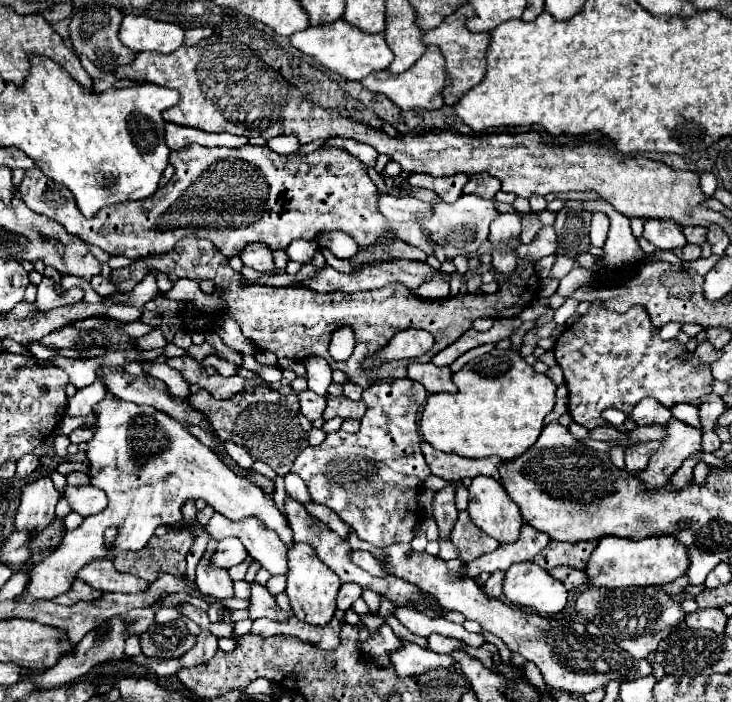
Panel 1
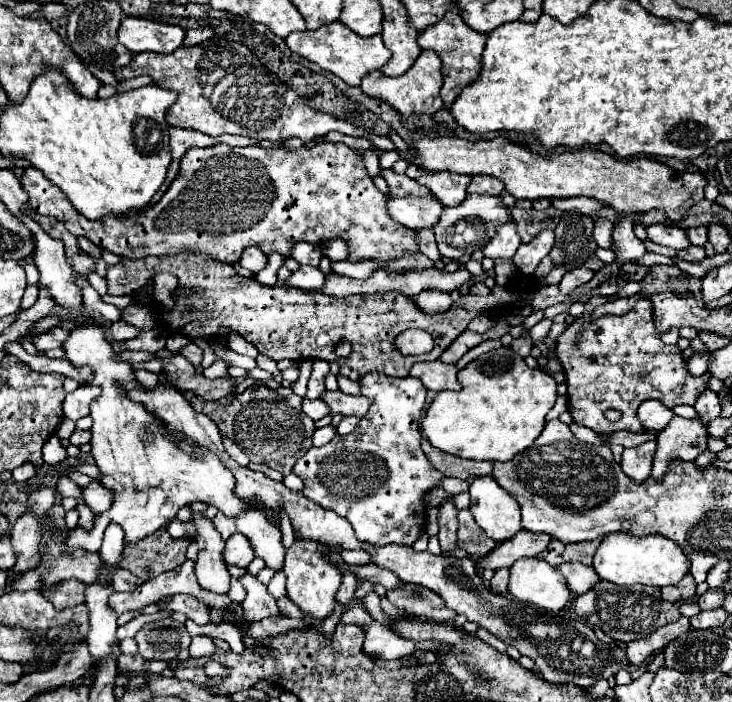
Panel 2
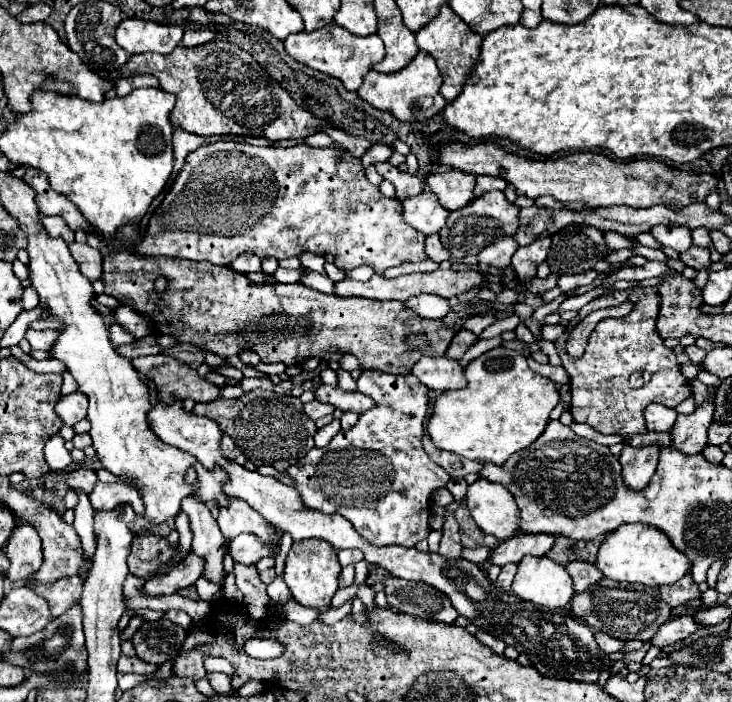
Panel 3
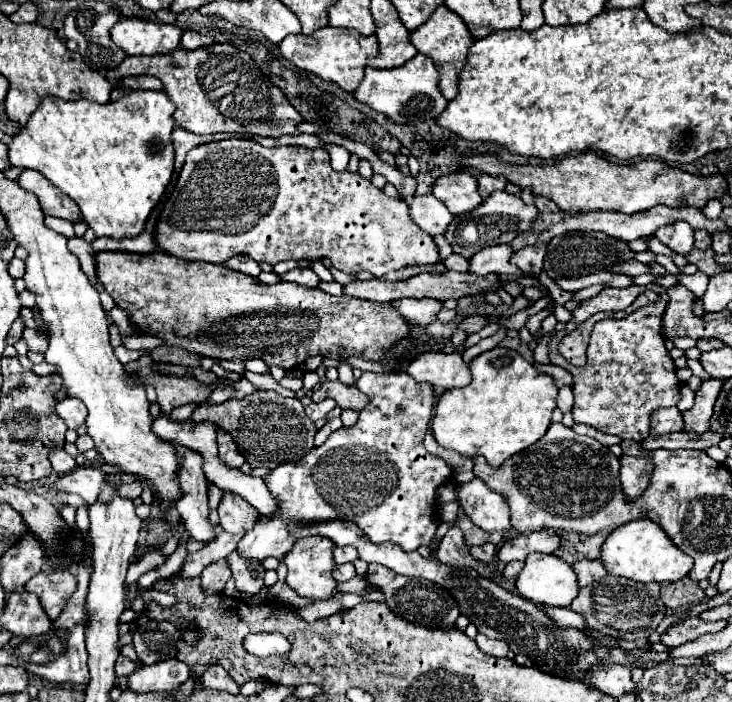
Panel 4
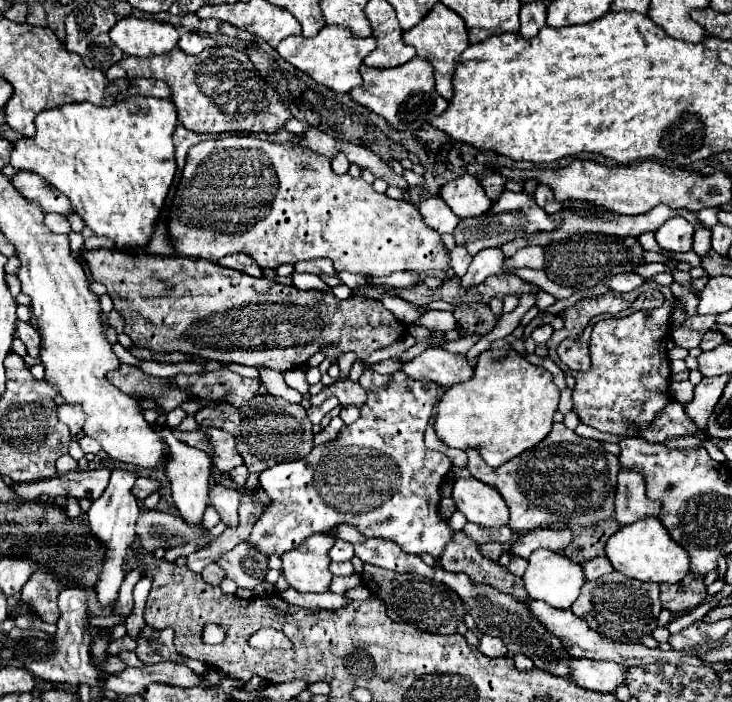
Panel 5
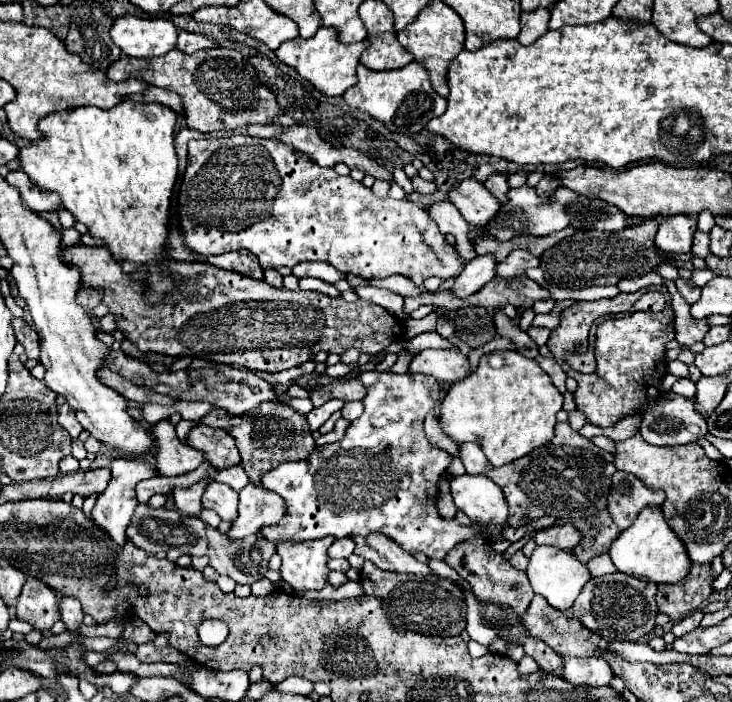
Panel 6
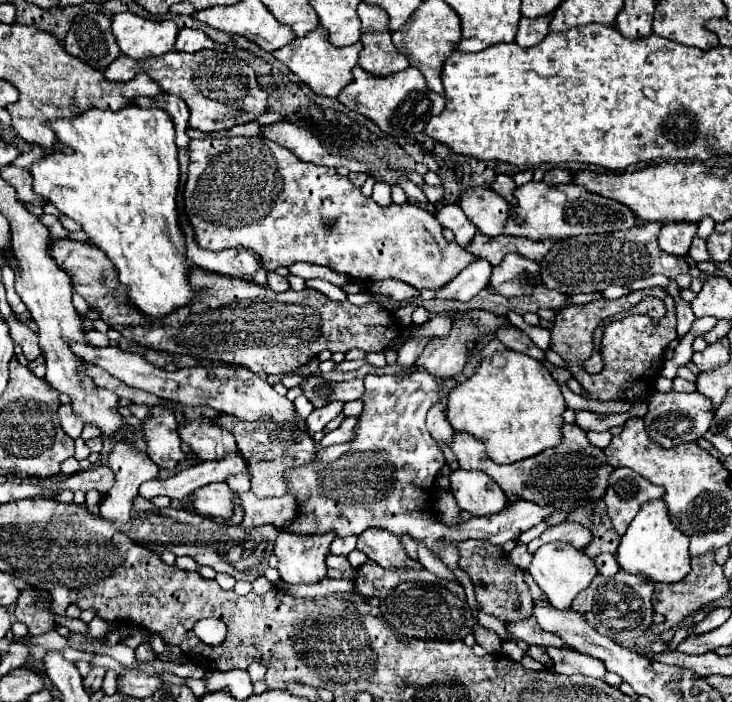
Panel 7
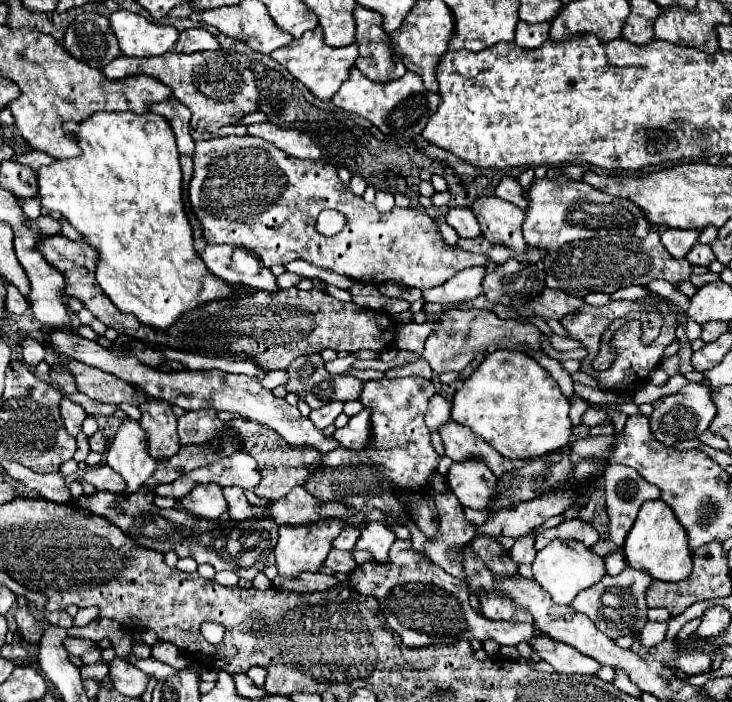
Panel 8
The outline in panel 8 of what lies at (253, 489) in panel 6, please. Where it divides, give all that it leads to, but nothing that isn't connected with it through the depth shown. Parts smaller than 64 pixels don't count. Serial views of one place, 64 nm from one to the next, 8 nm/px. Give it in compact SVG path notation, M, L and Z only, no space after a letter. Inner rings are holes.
M296 486L290 490L288 496L270 502L268 512L264 518L276 520L278 526L302 526L312 524L314 518L336 518L336 516L352 516L352 508L340 502L324 502L316 500L312 494L308 494L302 486Z

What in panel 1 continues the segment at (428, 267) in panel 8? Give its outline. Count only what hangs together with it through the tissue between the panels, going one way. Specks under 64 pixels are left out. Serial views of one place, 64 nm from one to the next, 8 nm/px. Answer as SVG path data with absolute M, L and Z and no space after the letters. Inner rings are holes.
M190 144L180 152L172 152L170 164L176 168L176 174L162 190L154 192L148 200L102 208L92 220L86 220L82 216L68 188L56 184L54 180L48 180L36 166L24 172L24 180L18 186L18 192L30 210L60 222L70 234L78 236L80 240L100 246L112 256L126 256L132 260L172 252L176 242L188 236L210 240L216 250L222 252L228 260L232 256L238 256L252 242L262 242L270 250L286 250L288 244L296 238L314 240L320 232L330 230L342 230L350 234L360 250L374 246L380 238L394 238L394 234L386 228L384 214L380 214L376 208L376 200L380 194L370 180L366 166L342 148L322 146L312 154L284 156L276 154L268 146L262 148L246 144L242 148L204 148L198 144Z

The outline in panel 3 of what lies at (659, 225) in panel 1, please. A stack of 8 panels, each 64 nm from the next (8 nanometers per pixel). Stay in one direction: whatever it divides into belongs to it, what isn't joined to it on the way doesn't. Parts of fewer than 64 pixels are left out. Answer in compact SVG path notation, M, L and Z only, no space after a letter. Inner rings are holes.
M656 226L652 228L650 232L662 246L670 246L674 248L676 252L684 252L692 246L692 232L690 228L684 228L684 226Z

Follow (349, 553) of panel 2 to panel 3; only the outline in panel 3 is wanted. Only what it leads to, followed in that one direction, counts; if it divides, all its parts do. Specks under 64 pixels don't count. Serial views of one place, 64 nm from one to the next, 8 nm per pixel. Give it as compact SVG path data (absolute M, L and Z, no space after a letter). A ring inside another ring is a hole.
M338 550L338 560L342 566L348 566L348 564L356 564L360 562L364 556L360 550Z

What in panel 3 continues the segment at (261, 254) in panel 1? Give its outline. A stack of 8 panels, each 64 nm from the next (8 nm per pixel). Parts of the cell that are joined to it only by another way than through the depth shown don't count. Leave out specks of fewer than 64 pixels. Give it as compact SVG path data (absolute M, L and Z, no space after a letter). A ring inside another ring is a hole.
M244 252L240 254L236 260L232 260L228 264L232 270L240 272L240 274L252 274L252 272L260 272L260 258L250 254L250 252Z

